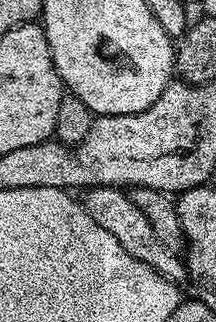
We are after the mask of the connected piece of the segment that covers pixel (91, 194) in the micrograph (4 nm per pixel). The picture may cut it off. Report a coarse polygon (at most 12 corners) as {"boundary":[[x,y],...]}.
{"boundary":[[92,185],[85,211],[165,279],[188,280],[184,258],[160,245],[122,188]]}

